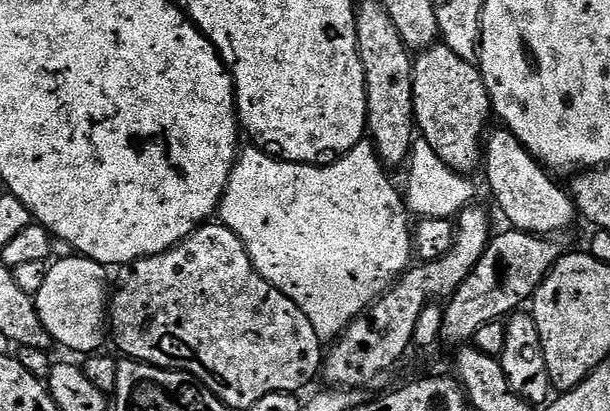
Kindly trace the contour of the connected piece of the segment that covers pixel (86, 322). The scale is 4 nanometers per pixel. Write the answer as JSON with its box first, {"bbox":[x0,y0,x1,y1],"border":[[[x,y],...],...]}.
{"bbox":[33,254,109,354],"border":[[[74,254],[64,260],[55,260],[48,267],[45,274],[45,286],[37,290],[33,297],[35,309],[45,326],[45,330],[51,335],[56,345],[60,344],[68,353],[73,351],[95,354],[100,351],[103,339],[109,336],[109,284],[107,288],[108,269],[104,265],[91,260],[88,256]]]}

